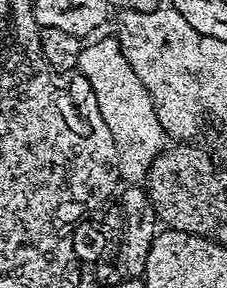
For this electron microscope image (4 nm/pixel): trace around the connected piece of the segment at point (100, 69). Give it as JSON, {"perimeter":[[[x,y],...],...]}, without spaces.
{"perimeter":[[[113,36],[106,37],[103,41],[94,41],[91,45],[89,42],[78,54],[76,65],[88,79],[96,95],[100,115],[104,115],[104,123],[108,123],[118,144],[121,180],[126,183],[145,182],[150,164],[164,148],[164,125],[160,120],[155,98],[151,97],[149,89],[135,73],[126,54],[122,52],[121,45]]]}

